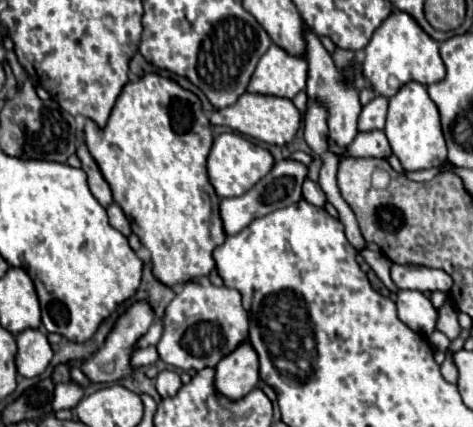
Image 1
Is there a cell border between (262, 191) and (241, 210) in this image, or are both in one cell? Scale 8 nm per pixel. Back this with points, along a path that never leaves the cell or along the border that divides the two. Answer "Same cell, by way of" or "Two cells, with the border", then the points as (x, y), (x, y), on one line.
Same cell, by way of (240, 206)

